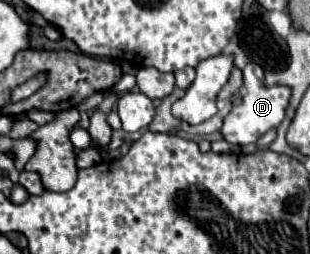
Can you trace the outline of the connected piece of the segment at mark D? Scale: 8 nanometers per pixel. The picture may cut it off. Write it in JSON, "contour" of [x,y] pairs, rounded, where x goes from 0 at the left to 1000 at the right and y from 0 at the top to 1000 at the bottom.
{"contour":[[[800,248],[787,272],[787,350],[781,350],[781,406],[755,413],[748,437],[735,445],[735,461],[723,469],[723,500],[716,500],[716,539],[748,563],[748,571],[800,571],[800,563],[826,563],[832,539],[845,539],[858,516],[890,508],[910,469],[916,469],[916,437],[929,421],[929,390],[935,390],[935,350],[929,343],[858,343],[852,319],[852,280],[832,248]]]}

